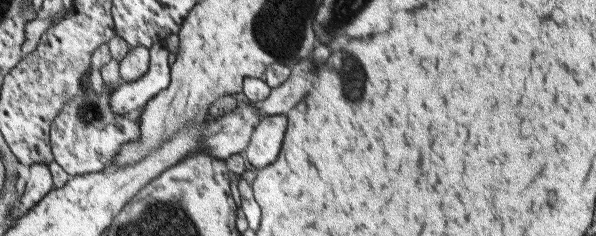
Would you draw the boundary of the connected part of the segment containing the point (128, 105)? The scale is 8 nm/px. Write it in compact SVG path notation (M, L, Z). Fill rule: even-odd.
M159 41L149 45L149 69L147 73L144 73L143 77L140 77L137 81L121 81L119 88L115 89L110 95L111 106L118 115L129 115L133 111L142 110L150 99L168 88L171 79L168 59L169 51Z

